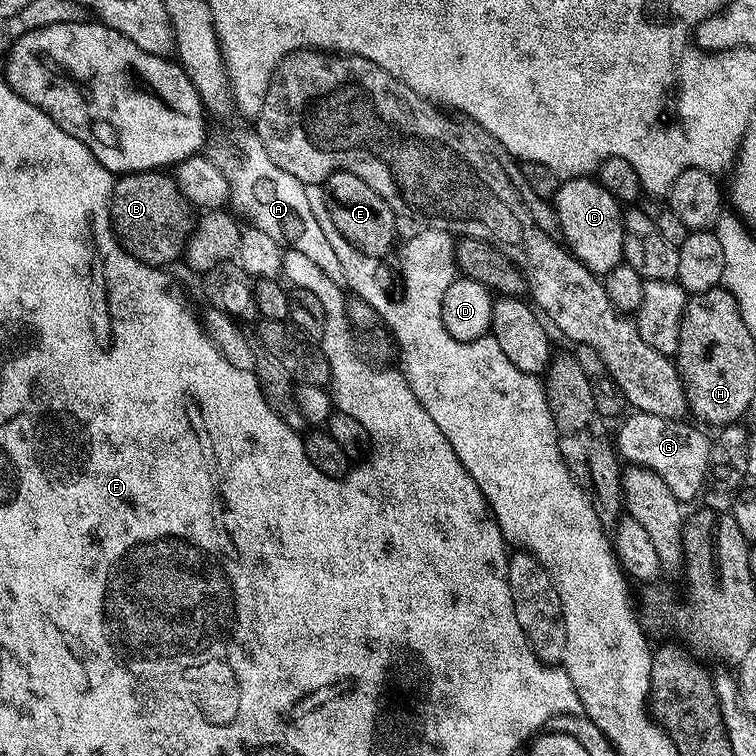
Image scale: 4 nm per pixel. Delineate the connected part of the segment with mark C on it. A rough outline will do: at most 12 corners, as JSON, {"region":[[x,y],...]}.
{"region":[[596,178],[554,197],[569,252],[603,278],[624,263],[621,201]]}

